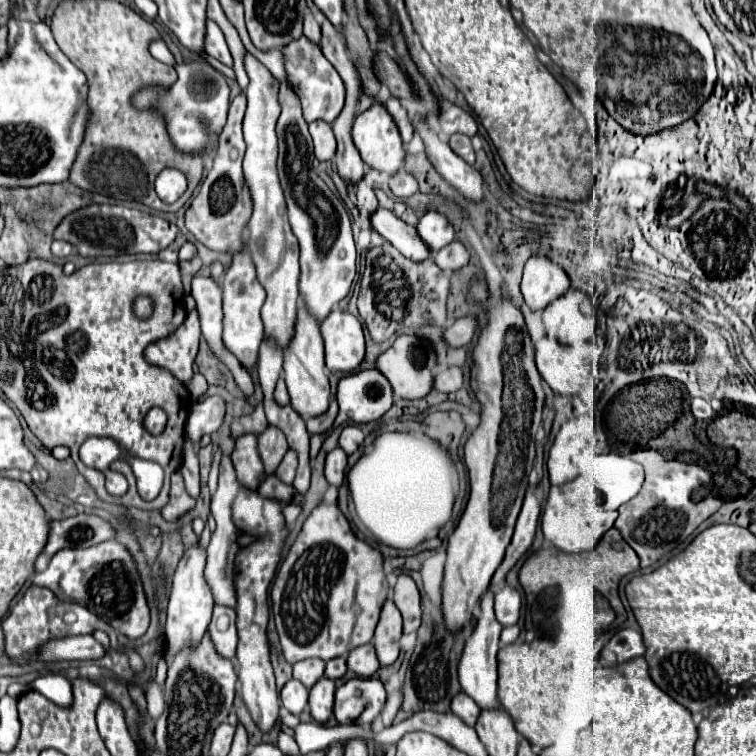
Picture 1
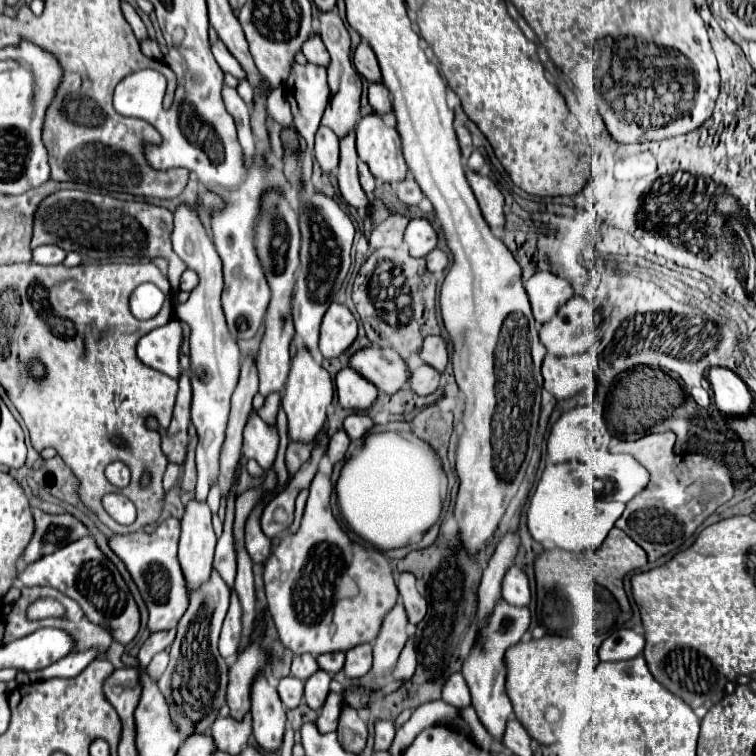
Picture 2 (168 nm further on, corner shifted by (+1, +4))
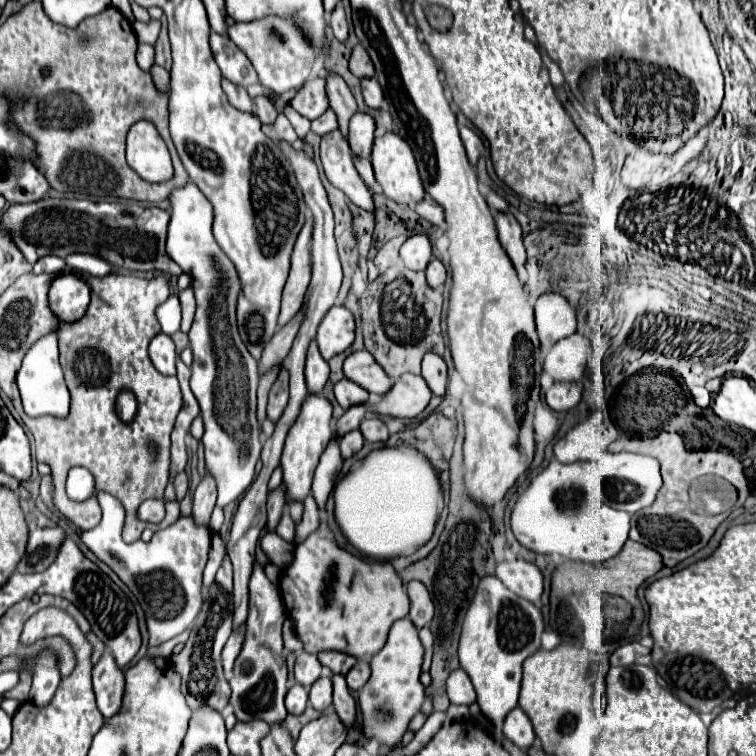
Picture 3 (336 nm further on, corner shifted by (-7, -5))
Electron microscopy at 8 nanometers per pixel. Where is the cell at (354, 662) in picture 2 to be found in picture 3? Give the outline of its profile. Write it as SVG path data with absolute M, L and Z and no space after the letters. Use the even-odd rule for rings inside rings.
M359 660L349 672L347 672L347 686L349 690L361 690L365 682L369 680L369 664L365 660Z

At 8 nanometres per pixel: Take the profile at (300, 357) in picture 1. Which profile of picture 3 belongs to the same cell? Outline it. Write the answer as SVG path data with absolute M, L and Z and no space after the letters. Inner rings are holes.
M309 394L303 408L301 408L301 414L297 416L295 424L289 430L287 440L285 440L285 448L281 454L281 470L283 470L283 486L287 492L287 498L285 498L287 502L289 500L303 502L305 496L311 492L311 480L313 480L315 466L317 466L319 456L325 450L325 446L333 434L331 426L329 426L331 414L333 414L333 408L327 398Z

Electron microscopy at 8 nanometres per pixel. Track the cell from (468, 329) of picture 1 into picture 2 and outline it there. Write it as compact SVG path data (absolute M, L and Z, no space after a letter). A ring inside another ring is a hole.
M429 335L423 341L423 349L421 349L419 357L443 373L447 361L449 361L449 343L441 335Z

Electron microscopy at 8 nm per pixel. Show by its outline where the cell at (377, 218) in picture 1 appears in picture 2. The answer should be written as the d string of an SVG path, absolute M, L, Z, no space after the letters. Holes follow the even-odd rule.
M351 131L341 139L341 159L337 169L337 183L343 199L355 209L371 209L369 197L363 193L357 175L357 151L355 151L355 133Z

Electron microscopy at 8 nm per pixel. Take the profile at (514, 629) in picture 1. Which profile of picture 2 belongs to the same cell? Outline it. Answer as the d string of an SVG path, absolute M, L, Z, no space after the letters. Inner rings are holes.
M501 601L495 607L493 615L489 617L489 623L487 623L487 629L485 629L485 645L483 647L475 645L469 651L469 655L463 663L463 673L465 673L463 677L465 677L465 681L469 685L469 691L471 691L471 705L477 711L479 721L483 723L483 727L489 731L489 735L495 741L501 741L501 735L507 727L509 715L513 715L511 701L505 693L503 653L523 637L523 633L529 627L529 621L531 621L531 615L529 615L527 607L511 607L505 601Z

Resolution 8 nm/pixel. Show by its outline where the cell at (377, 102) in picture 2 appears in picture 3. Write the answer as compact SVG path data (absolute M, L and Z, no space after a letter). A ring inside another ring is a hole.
M363 78L361 80L361 92L363 92L363 98L365 98L369 108L379 108L379 104L383 100L383 90L375 78Z

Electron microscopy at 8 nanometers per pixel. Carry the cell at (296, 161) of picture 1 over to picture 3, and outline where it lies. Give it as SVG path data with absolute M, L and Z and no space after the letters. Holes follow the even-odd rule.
M313 340L309 344L307 352L307 364L305 364L305 382L307 382L307 392L309 394L321 394L325 388L325 382L329 378L329 366L321 358L317 350L317 342Z

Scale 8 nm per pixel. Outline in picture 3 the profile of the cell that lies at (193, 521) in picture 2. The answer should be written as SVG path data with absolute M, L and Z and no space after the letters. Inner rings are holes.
M205 474L195 490L195 496L193 496L193 518L197 520L197 524L209 524L209 516L215 508L215 498L217 498L217 492L215 492L217 484L213 480L213 476Z

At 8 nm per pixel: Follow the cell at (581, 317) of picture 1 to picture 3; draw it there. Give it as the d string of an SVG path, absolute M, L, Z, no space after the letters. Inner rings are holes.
M581 334L563 338L551 348L551 352L547 352L543 372L547 372L555 382L579 382L589 360L589 352L589 342Z

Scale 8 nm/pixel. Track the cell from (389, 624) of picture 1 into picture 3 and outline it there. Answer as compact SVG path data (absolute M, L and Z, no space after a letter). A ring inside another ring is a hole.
M401 618L391 626L387 644L369 660L371 676L359 692L361 734L367 740L377 740L381 746L397 746L409 728L411 718L421 710L425 686L419 682L423 664L423 646L417 628L409 618Z

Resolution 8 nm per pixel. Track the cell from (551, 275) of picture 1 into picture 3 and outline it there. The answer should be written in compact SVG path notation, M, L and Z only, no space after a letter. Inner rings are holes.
M547 292L535 302L535 328L541 342L541 350L549 350L555 342L571 336L575 332L575 312L569 300L561 294Z

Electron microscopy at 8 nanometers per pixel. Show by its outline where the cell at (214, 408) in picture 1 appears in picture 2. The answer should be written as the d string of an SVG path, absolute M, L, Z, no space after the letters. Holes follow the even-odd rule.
M179 205L175 211L175 229L171 235L173 251L187 263L189 269L197 271L199 285L197 291L191 293L185 305L179 305L175 315L191 327L191 385L193 385L193 405L191 405L191 421L199 433L197 445L197 491L195 499L206 501L209 493L209 483L217 479L219 473L219 449L225 439L225 425L229 419L229 403L233 389L239 379L239 365L241 353L227 331L223 309L221 309L221 289L223 289L223 275L221 275L221 259L213 247L211 237L207 235L205 227L197 217L195 207Z

